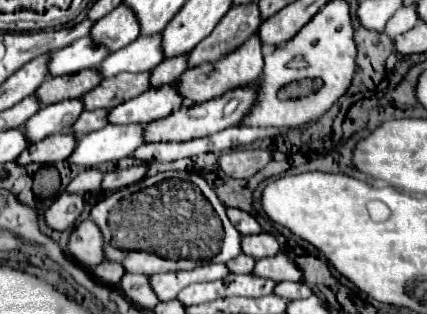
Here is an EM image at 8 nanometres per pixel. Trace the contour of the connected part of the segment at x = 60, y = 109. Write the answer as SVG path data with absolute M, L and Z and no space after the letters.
M68 99L68 101L60 101L54 105L46 105L42 109L38 109L34 113L34 117L30 117L24 127L22 133L26 133L28 143L46 139L48 135L54 133L64 133L66 129L70 129L74 125L74 121L78 119L78 115L82 113L82 101L80 99Z

